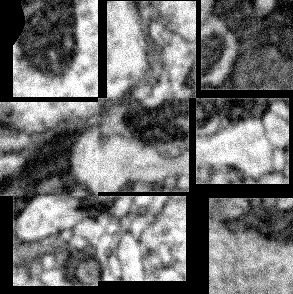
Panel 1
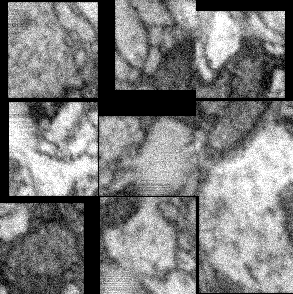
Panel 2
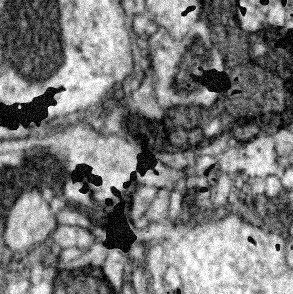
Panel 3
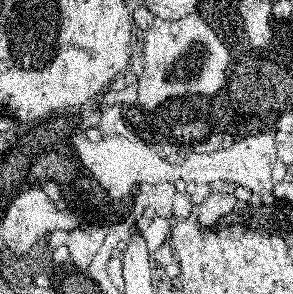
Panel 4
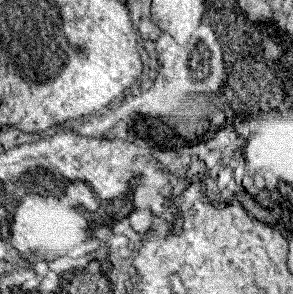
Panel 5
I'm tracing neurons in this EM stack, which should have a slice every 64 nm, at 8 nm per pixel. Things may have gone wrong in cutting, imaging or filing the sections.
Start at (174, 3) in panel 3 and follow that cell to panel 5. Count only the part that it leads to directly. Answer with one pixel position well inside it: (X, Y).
(179, 11)

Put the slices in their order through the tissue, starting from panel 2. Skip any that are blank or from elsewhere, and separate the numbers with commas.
2, 4, 1, 3, 5

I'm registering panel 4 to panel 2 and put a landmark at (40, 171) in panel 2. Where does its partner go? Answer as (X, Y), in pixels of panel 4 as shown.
(260, 174)

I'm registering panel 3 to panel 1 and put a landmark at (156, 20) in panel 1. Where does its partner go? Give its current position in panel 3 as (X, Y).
(140, 15)

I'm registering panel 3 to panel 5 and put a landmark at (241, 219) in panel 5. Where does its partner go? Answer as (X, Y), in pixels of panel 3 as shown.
(240, 220)

